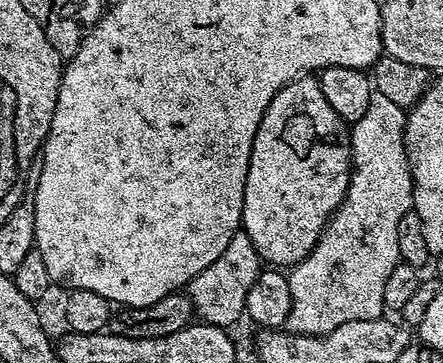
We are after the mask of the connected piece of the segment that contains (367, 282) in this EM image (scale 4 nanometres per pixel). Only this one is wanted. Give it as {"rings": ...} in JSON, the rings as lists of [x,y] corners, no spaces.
{"rings":[[[352,158],[352,175],[342,204],[324,225],[315,248],[287,271],[292,301],[286,323],[289,331],[294,334],[328,334],[346,321],[379,318],[385,313],[382,291],[386,288],[386,276],[390,276],[400,256],[398,220],[412,210],[411,197],[406,193],[411,177],[408,161],[384,165],[367,162],[364,158]]]}

